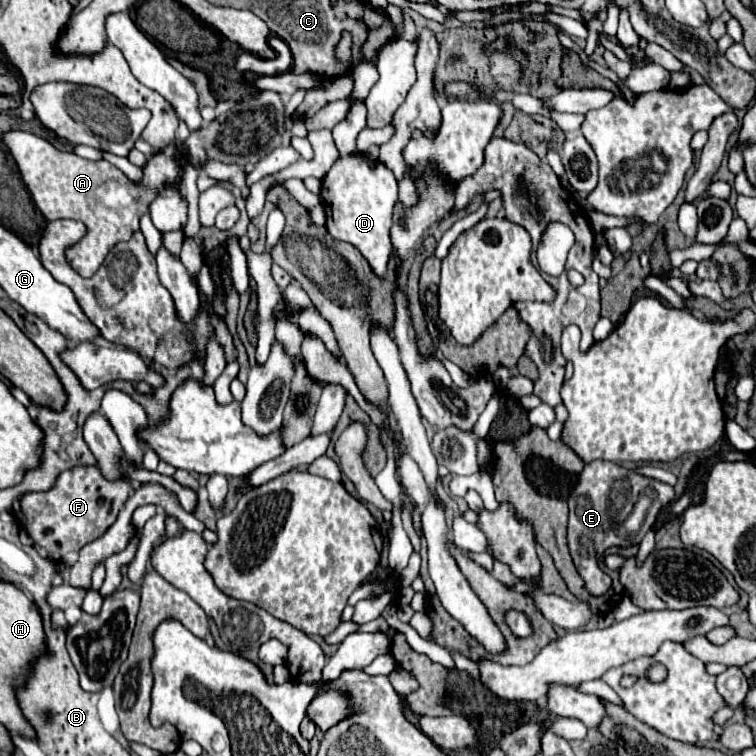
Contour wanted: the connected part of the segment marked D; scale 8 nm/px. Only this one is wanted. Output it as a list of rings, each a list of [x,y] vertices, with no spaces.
[[[349,154],[349,158],[339,158],[333,168],[325,174],[321,184],[321,202],[327,212],[327,230],[333,238],[353,244],[369,262],[377,278],[385,278],[389,256],[391,256],[391,216],[397,202],[397,178],[381,162],[369,166],[365,154]]]

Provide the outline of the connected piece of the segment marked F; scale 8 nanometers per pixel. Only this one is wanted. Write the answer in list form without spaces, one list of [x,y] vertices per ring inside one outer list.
[[[97,464],[73,466],[73,470],[61,472],[53,490],[23,494],[21,502],[17,502],[17,520],[33,544],[43,548],[49,558],[75,564],[79,550],[99,538],[117,520],[131,492],[131,480],[125,474],[119,480],[107,480]]]

